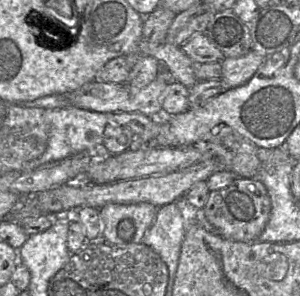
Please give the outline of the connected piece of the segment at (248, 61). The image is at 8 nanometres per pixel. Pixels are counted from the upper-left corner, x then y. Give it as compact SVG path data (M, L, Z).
M254 51L238 58L225 58L221 62L221 81L225 90L233 89L246 84L257 72L265 57Z

